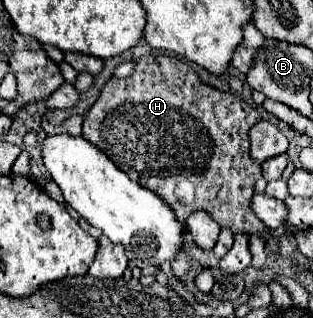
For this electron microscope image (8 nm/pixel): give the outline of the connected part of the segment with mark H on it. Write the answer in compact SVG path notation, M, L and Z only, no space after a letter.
M164 53L138 59L132 75L126 79L106 81L98 101L84 117L82 137L102 149L130 179L162 197L182 225L190 213L206 211L220 227L230 229L234 235L260 235L268 245L274 245L276 239L250 209L250 197L254 195L254 183L260 179L262 167L250 157L248 131L260 119L262 115L256 107L246 105L234 93L224 93L204 85L186 61Z

